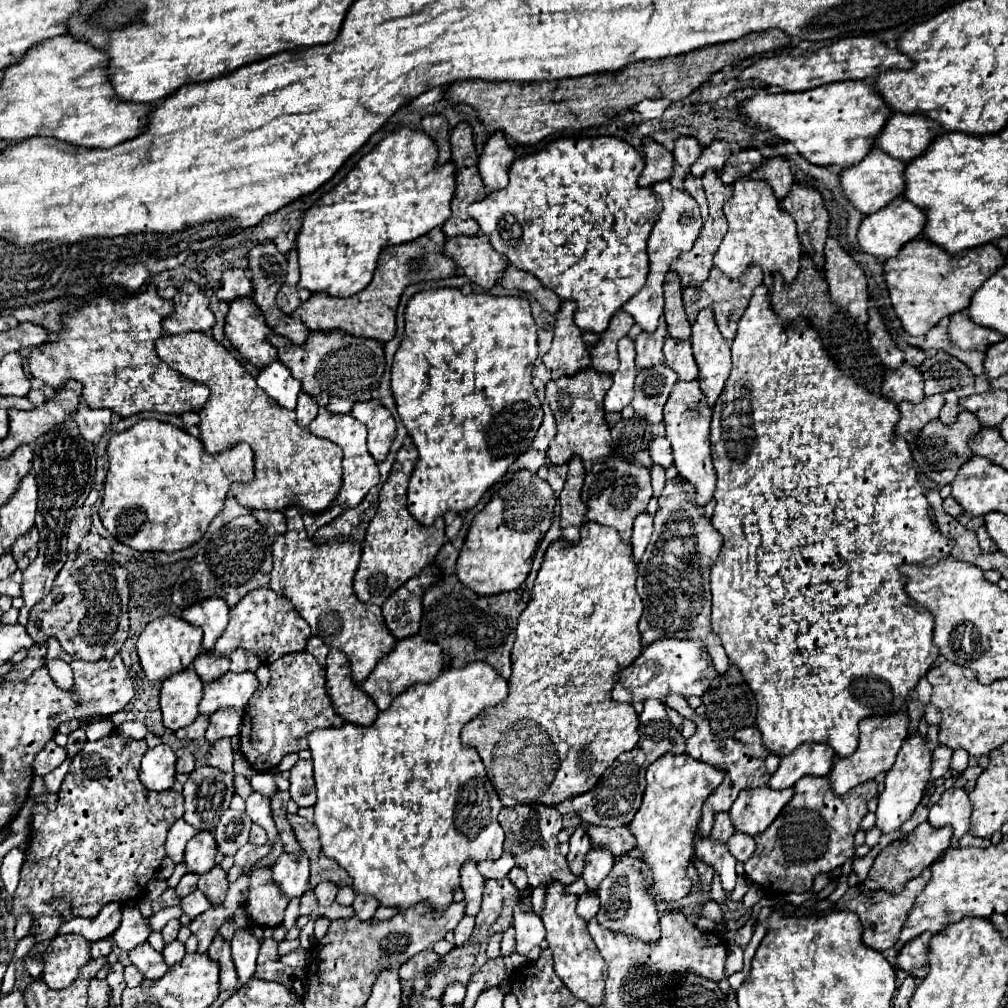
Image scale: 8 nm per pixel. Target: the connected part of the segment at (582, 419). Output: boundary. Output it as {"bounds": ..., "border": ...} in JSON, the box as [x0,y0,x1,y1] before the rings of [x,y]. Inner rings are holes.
{"bounds":[546,369,612,469],"border":[[[594,369],[580,371],[574,377],[560,377],[558,381],[546,383],[546,399],[556,417],[558,433],[548,447],[548,457],[554,465],[568,463],[572,457],[582,457],[584,469],[592,469],[596,459],[608,457],[612,453],[612,437],[610,429],[604,423],[602,399],[612,385],[612,375],[598,373]]]}

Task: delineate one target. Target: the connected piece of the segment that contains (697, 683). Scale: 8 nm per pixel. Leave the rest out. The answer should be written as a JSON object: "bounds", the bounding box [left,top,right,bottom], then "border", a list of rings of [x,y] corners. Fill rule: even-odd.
{"bounds":[612,639,718,703],"border":[[[660,639],[648,645],[632,665],[618,673],[612,699],[616,703],[634,703],[646,699],[664,701],[668,695],[704,695],[716,675],[718,673],[712,667],[710,655],[704,651],[704,645],[698,639]]]}

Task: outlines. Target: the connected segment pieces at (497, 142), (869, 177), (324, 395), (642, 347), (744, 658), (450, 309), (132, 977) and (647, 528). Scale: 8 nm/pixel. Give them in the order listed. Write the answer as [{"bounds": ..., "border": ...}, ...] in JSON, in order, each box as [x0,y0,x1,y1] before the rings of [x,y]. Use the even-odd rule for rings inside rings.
[{"bounds":[478,131,514,191],"border":[[[500,131],[486,141],[478,161],[478,171],[488,191],[498,191],[508,185],[508,169],[514,157],[514,151],[510,149],[506,137]]]},{"bounds":[838,147,906,215],"border":[[[872,147],[868,151],[868,155],[850,167],[844,167],[838,175],[840,181],[840,189],[842,195],[862,213],[862,215],[870,215],[876,213],[878,209],[882,209],[884,205],[888,205],[894,197],[898,197],[904,191],[904,167],[906,163],[890,157],[888,153]]]},{"bounds":[268,331,384,413],"border":[[[342,331],[310,333],[302,347],[292,345],[286,337],[272,333],[268,337],[278,349],[278,359],[290,369],[292,377],[302,381],[302,389],[330,413],[350,413],[356,403],[374,399],[384,375],[384,349],[374,339],[354,337]]]},{"bounds":[636,317,666,369],"border":[[[664,317],[660,319],[658,329],[648,335],[648,333],[640,333],[636,337],[636,365],[638,369],[650,369],[656,365],[664,363],[664,355],[662,355],[662,345],[666,339],[666,321]]]},{"bounds":[710,285,954,759],"border":[[[764,285],[754,289],[750,305],[738,323],[738,333],[732,343],[732,373],[726,387],[740,385],[748,393],[722,393],[714,405],[712,415],[710,443],[712,461],[718,475],[712,525],[716,531],[720,531],[724,539],[720,557],[710,573],[712,633],[720,635],[730,661],[740,669],[742,677],[746,679],[756,697],[756,727],[760,729],[764,747],[770,749],[770,753],[786,757],[794,753],[794,749],[802,743],[824,743],[834,749],[836,757],[844,759],[856,751],[860,719],[898,713],[906,703],[910,691],[934,665],[938,657],[938,649],[932,643],[934,617],[928,611],[918,609],[914,601],[906,595],[906,577],[900,575],[900,565],[920,563],[932,567],[950,555],[954,541],[942,537],[938,527],[934,525],[934,513],[918,481],[908,443],[894,433],[894,427],[900,419],[898,407],[882,395],[870,393],[854,379],[842,375],[834,361],[828,357],[828,353],[822,349],[818,333],[802,319],[796,319],[794,325],[784,325],[772,311],[766,293],[768,289]]]},{"bounds":[392,287,542,525],"border":[[[444,287],[420,291],[408,301],[406,335],[392,363],[392,393],[420,453],[408,485],[408,511],[418,523],[432,525],[448,511],[470,511],[506,475],[518,455],[528,451],[542,423],[542,407],[532,387],[536,357],[536,325],[530,303],[522,297],[464,295],[460,289]]]},{"bounds":[124,965,144,987],"border":[[[128,965],[128,967],[124,969],[124,979],[126,979],[126,985],[128,985],[128,987],[136,987],[136,985],[140,985],[140,981],[142,981],[144,977],[142,977],[142,973],[140,973],[134,965]]]},{"bounds":[632,513,652,565],"border":[[[642,513],[636,517],[634,531],[632,531],[632,557],[634,557],[636,565],[644,555],[644,549],[650,541],[650,535],[652,535],[652,517],[648,517],[648,513]]]}]

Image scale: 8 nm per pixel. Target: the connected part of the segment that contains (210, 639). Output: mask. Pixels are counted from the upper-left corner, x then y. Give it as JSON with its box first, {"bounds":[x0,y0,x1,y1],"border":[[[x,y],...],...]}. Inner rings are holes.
{"bounds":[182,597,228,651],"border":[[[210,597],[200,601],[198,605],[192,605],[188,609],[182,611],[182,619],[202,627],[204,631],[204,649],[210,651],[216,643],[216,639],[224,633],[226,625],[228,625],[228,605],[224,599],[220,597]]]}

